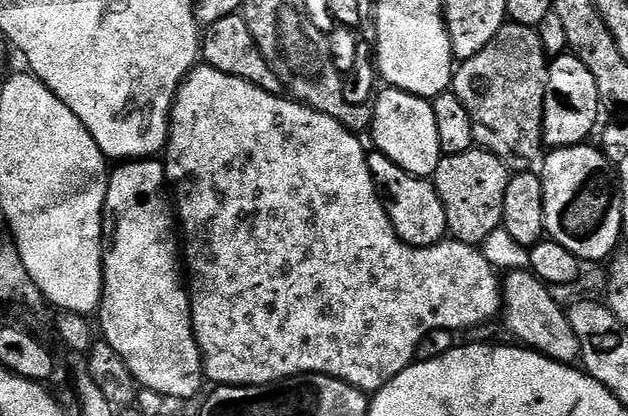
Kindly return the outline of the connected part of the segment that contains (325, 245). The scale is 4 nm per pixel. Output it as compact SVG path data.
M202 63L200 66L190 70L185 81L179 86L177 96L173 99L173 109L169 112L169 140L163 149L163 163L165 165L165 179L177 191L175 196L175 212L179 217L179 228L183 233L183 264L187 269L187 291L189 294L189 309L193 315L193 333L197 339L197 345L201 351L201 363L205 365L205 375L217 386L244 386L246 384L275 384L278 380L288 380L290 376L303 376L316 374L319 376L334 376L337 380L347 382L353 388L359 388L366 394L378 392L391 378L395 378L403 369L414 363L415 353L419 342L431 330L447 328L450 330L464 330L476 328L479 324L489 324L492 316L502 311L501 302L502 281L498 273L487 262L480 247L464 244L454 238L446 238L439 244L432 244L430 248L412 248L397 237L397 231L391 226L388 214L385 213L385 206L377 194L377 187L373 184L373 175L369 169L369 157L367 148L360 144L358 137L349 129L343 127L338 120L329 117L325 113L317 112L316 109L306 104L299 104L292 98L284 95L276 96L243 78L235 78L231 74L223 74L223 70L215 70L211 65Z

